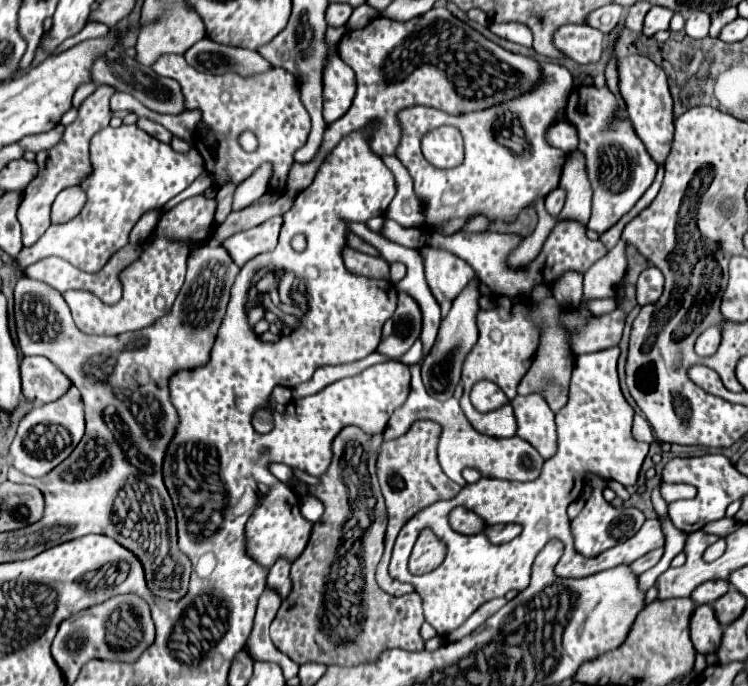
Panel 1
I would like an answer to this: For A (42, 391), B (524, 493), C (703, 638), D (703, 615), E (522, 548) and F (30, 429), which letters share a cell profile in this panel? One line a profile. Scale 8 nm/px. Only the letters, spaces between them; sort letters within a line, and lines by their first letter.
A
B E
C D
F

